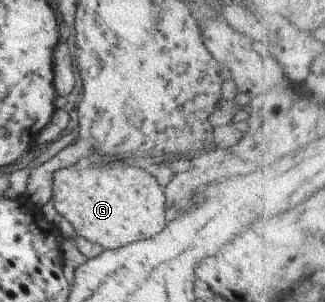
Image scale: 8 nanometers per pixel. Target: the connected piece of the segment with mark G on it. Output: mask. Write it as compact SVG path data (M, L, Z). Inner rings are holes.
M83 162L63 168L63 170L57 170L53 174L55 210L73 226L77 235L104 249L113 250L157 236L167 226L167 208L163 190L149 169L127 166L127 164L119 164L119 166L113 164L113 166L99 168L97 164Z

